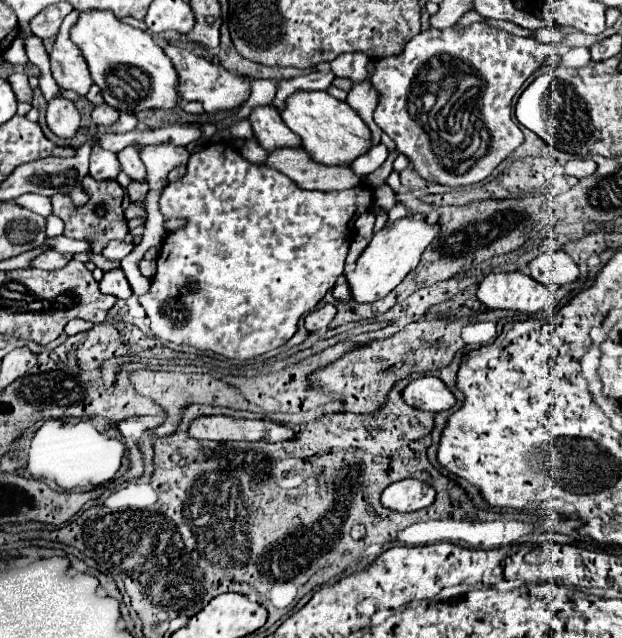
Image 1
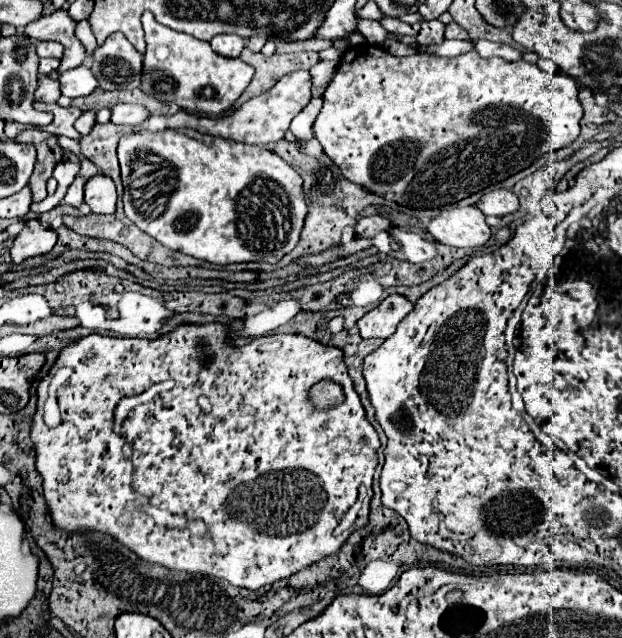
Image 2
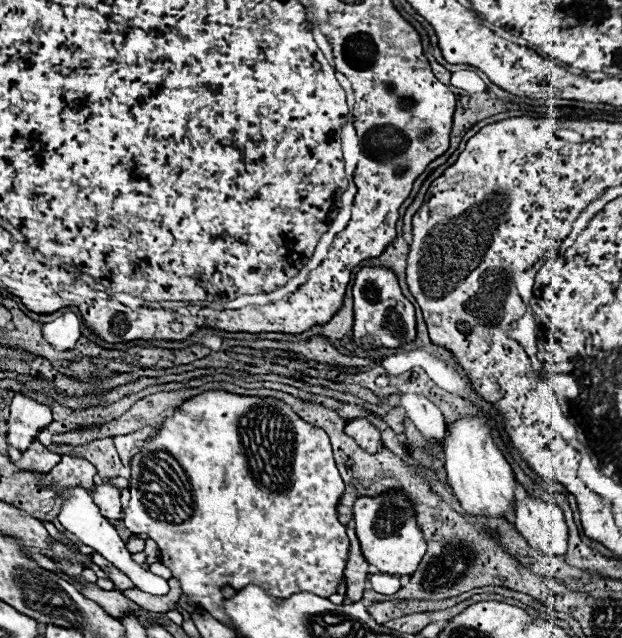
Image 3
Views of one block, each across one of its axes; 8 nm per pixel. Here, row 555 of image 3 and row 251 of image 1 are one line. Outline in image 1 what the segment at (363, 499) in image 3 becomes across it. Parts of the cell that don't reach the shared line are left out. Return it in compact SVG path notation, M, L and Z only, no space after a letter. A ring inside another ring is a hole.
M408 214L378 230L366 250L356 260L354 270L346 274L352 298L358 302L374 302L378 298L384 298L392 288L396 288L404 280L408 272L418 266L424 250L438 236L438 232L440 224L430 224L426 218L418 218L414 214Z

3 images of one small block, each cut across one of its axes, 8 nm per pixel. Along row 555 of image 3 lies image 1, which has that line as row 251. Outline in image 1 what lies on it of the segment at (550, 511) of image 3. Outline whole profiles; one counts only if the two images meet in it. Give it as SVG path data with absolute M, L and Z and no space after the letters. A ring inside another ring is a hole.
M564 250L540 254L528 264L528 268L530 268L530 276L540 284L562 286L578 278L578 266Z

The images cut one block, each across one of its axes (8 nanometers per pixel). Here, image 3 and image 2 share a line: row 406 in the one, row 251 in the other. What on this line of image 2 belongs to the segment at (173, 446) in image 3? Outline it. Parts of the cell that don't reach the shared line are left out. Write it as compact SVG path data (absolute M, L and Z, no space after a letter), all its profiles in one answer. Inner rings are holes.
M162 130L156 134L150 132L136 132L128 134L120 140L118 146L118 160L122 168L122 184L124 184L124 212L126 216L148 236L158 240L162 246L170 250L178 250L182 254L188 254L192 258L226 266L226 264L236 264L236 262L266 262L266 264L278 264L284 254L288 254L300 240L300 232L304 226L304 218L308 212L308 206L304 202L304 192L302 192L302 178L300 174L286 164L278 154L260 148L260 146L250 146L226 138L214 138L212 142L200 142L194 138L188 138L182 130Z

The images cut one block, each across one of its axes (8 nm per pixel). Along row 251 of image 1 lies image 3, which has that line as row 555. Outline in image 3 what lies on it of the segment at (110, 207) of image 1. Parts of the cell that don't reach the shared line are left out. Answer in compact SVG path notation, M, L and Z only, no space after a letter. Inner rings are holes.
M94 552L92 558L94 558L94 564L100 566L100 568L114 580L114 584L116 584L118 588L132 588L132 586L134 586L134 584L128 580L128 576L124 576L124 574L122 574L116 566L112 566L104 556L100 556L98 552Z

